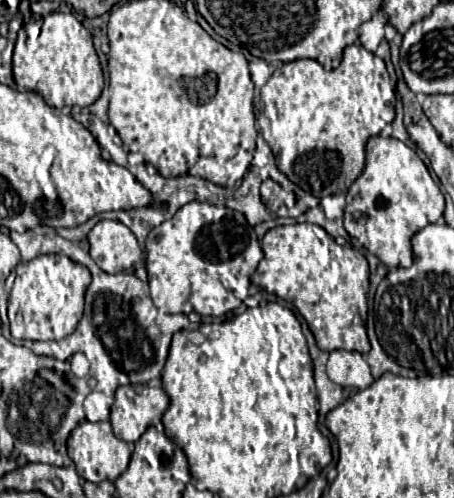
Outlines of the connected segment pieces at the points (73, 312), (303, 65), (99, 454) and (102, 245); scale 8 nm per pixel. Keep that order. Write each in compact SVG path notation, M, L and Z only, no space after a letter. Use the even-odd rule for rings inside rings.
M43 254L29 262L21 262L9 294L11 336L19 340L51 342L73 334L83 316L83 302L89 282L89 270L69 256Z
M347 46L345 56L337 70L325 70L315 60L293 60L273 72L269 82L261 88L263 102L263 134L277 158L279 170L297 186L311 192L317 198L347 192L359 178L365 166L365 144L371 136L377 136L395 118L395 92L389 84L385 62L363 46ZM273 108L275 114L269 114Z
M83 420L69 436L67 440L67 448L69 448L69 458L75 462L77 466L77 474L83 478L83 480L89 480L89 482L103 482L103 480L109 480L109 482L115 482L129 466L129 458L131 458L131 448L127 442L119 440L113 430L111 430L111 424L109 422L87 422Z
M101 220L89 232L89 254L101 270L117 274L143 260L143 250L135 234L121 222Z

